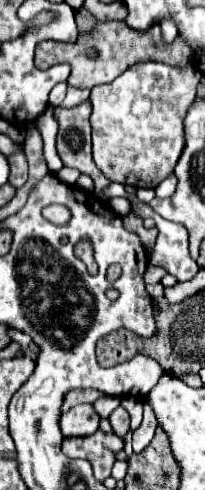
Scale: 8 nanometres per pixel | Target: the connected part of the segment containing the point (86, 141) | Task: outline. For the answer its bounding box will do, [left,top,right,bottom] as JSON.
[55,103,111,197]

